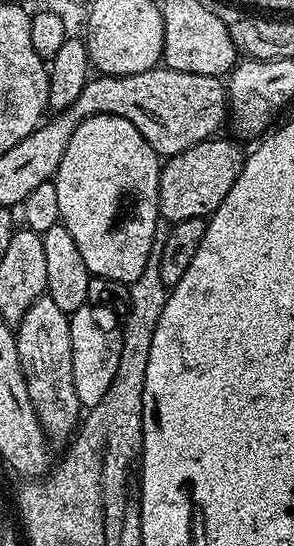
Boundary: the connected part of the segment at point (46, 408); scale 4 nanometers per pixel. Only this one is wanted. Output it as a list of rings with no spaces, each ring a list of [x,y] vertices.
[[[43,295],[24,311],[24,319],[16,322],[20,367],[32,399],[32,407],[47,438],[69,438],[80,424],[80,406],[72,383],[72,335],[70,319],[49,295]]]

